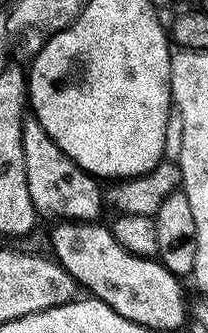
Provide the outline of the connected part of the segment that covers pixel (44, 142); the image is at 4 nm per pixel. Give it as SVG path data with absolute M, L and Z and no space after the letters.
M27 115L23 119L21 145L24 148L25 176L29 187L29 198L32 199L33 207L40 218L55 217L54 219L59 221L94 222L98 222L102 218L99 216L102 215L103 209L105 210L105 193L100 182L90 173L85 172L73 159L69 159L69 155L65 155L65 151L61 151L61 147L57 147L57 143L53 143L53 139L45 131L45 127L41 127L41 123L34 115Z

